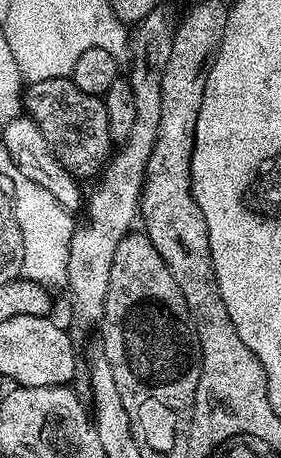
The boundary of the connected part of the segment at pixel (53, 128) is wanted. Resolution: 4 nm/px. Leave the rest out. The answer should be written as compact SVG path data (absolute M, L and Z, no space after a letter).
M70 77L50 78L40 82L30 83L25 90L25 110L31 119L41 128L41 132L49 140L61 164L76 180L91 178L100 173L107 165L112 153L113 143L109 132L109 112L105 112L102 97L89 92L81 92L77 84Z

